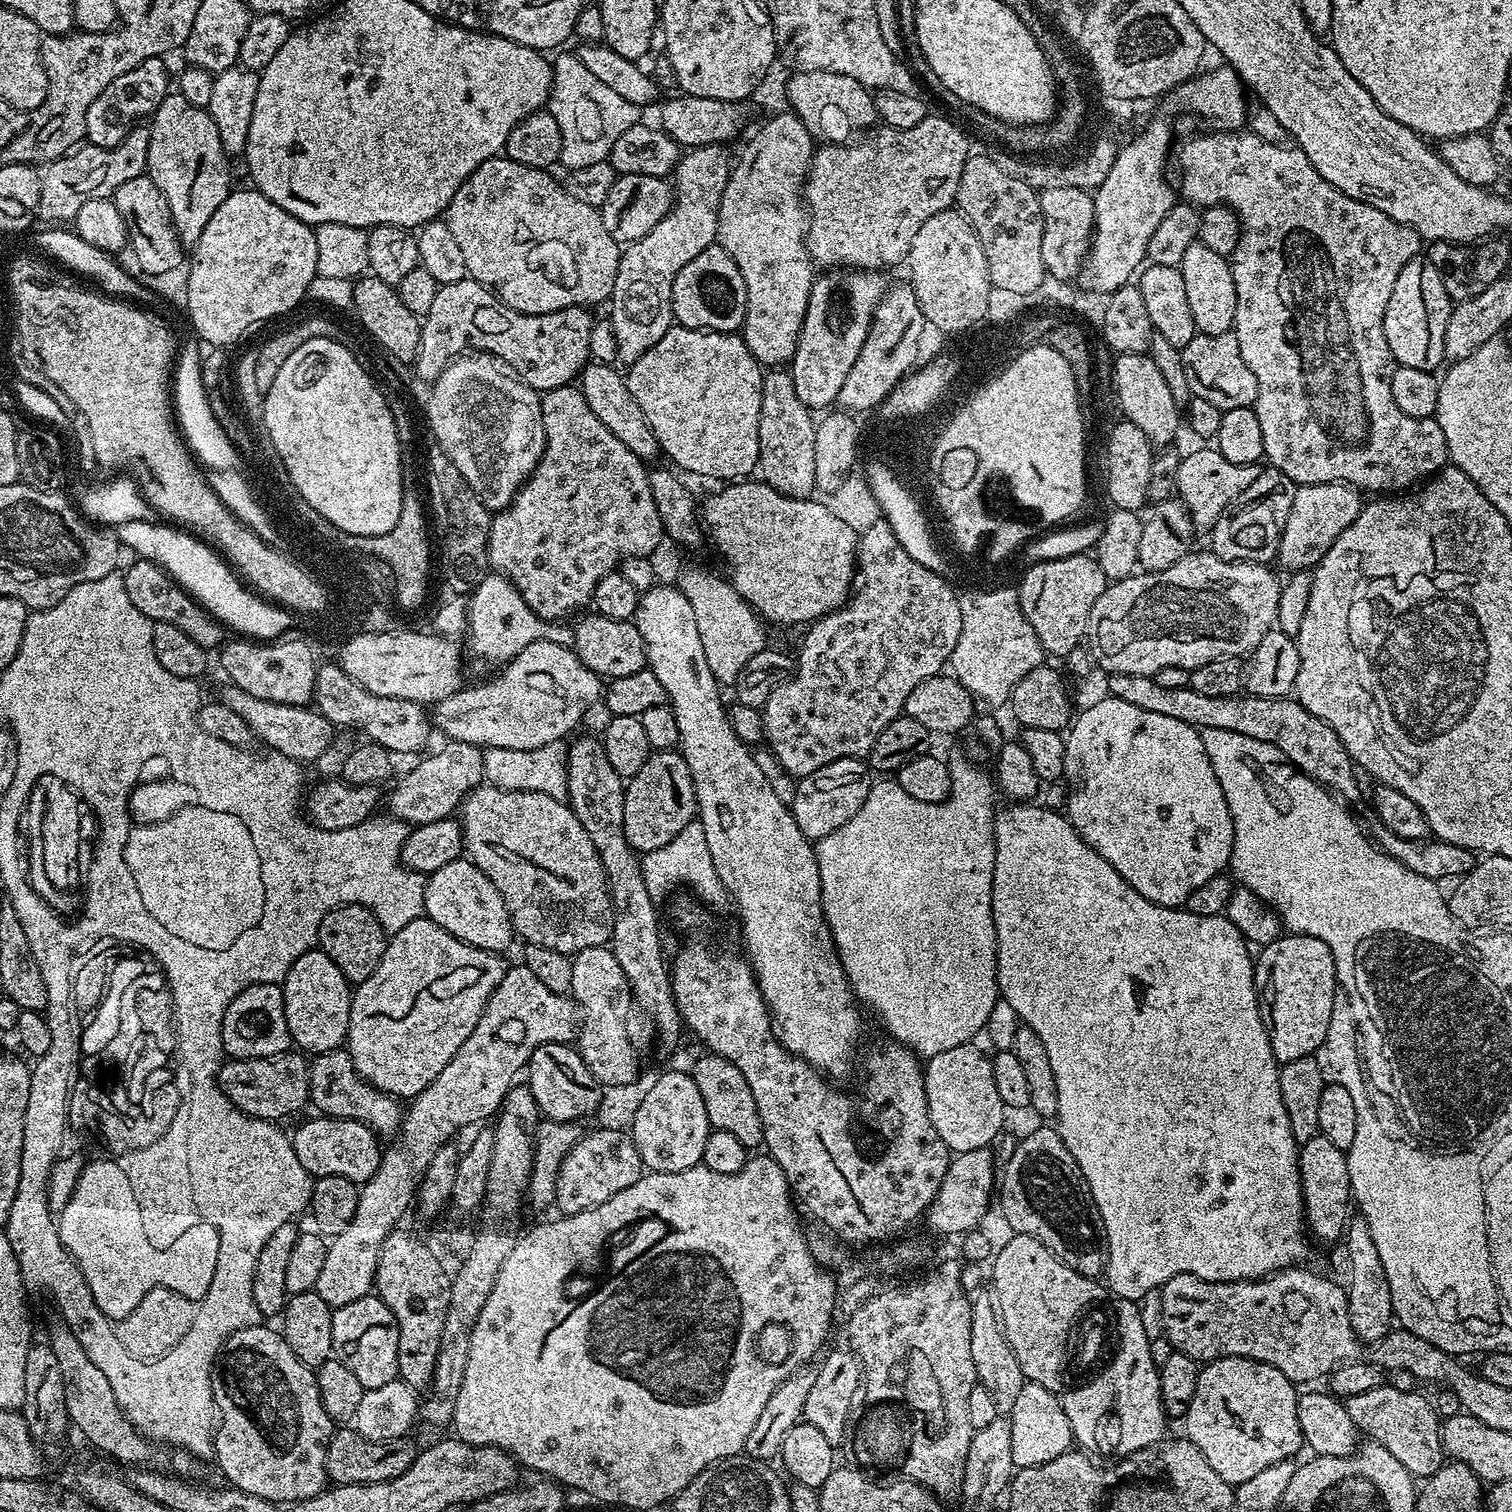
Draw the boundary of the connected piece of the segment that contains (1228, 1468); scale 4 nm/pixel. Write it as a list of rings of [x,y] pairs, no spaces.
[[[1241,1356],[1210,1360],[1200,1368],[1194,1398],[1190,1398],[1182,1423],[1183,1435],[1202,1450],[1202,1458],[1218,1470],[1218,1478],[1233,1486],[1254,1478],[1254,1474],[1266,1470],[1266,1466],[1272,1466],[1274,1462],[1293,1459],[1304,1444],[1304,1435],[1298,1426],[1297,1385],[1286,1378],[1282,1370],[1274,1370],[1274,1366]]]

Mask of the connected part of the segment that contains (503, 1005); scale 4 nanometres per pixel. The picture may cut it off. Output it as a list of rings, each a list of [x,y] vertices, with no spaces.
[[[523,962],[517,968],[509,967],[486,1002],[486,1010],[482,1010],[482,1018],[478,1018],[478,1026],[474,1026],[474,1034],[462,1042],[462,1050],[446,1062],[446,1070],[426,1086],[418,1095],[413,1096],[402,1116],[398,1133],[398,1141],[392,1149],[385,1151],[380,1157],[378,1170],[363,1184],[359,1185],[358,1210],[354,1214],[354,1222],[342,1230],[342,1234],[331,1237],[326,1263],[322,1266],[322,1274],[318,1274],[318,1282],[314,1291],[333,1310],[346,1306],[350,1302],[358,1302],[358,1298],[369,1295],[376,1283],[376,1267],[378,1254],[382,1250],[382,1242],[392,1232],[397,1231],[400,1219],[413,1207],[420,1181],[428,1168],[430,1158],[438,1154],[443,1144],[453,1139],[455,1132],[468,1128],[471,1124],[483,1125],[491,1121],[504,1105],[504,1099],[510,1089],[517,1083],[516,1075],[523,1073],[528,1067],[528,1060],[539,1044],[572,1044],[578,1035],[578,1009],[567,995],[548,989],[538,982],[533,972]]]

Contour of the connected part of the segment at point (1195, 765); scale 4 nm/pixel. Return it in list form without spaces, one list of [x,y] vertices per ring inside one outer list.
[[[1111,694],[1105,695],[1105,700],[1096,700],[1089,708],[1084,708],[1075,713],[1065,739],[1065,768],[1063,779],[1068,780],[1068,809],[1066,815],[1074,830],[1089,846],[1142,898],[1154,902],[1158,906],[1178,908],[1187,905],[1190,894],[1198,890],[1198,886],[1210,882],[1210,878],[1221,875],[1229,867],[1234,846],[1234,822],[1230,818],[1230,806],[1226,806],[1226,794],[1222,794],[1222,786],[1218,786],[1218,774],[1214,774],[1214,766],[1210,758],[1206,758],[1206,746],[1202,746],[1202,738],[1197,729],[1190,727],[1186,722],[1178,722],[1178,718],[1166,718],[1166,714],[1150,714],[1150,710],[1138,710],[1138,706],[1130,706],[1130,702],[1122,702]]]

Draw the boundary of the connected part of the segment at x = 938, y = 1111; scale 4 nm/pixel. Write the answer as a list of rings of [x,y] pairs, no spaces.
[[[975,1043],[954,1046],[954,1050],[927,1057],[923,1065],[930,1122],[952,1154],[988,1148],[1004,1128],[1006,1109],[994,1087],[991,1059],[976,1047]]]

